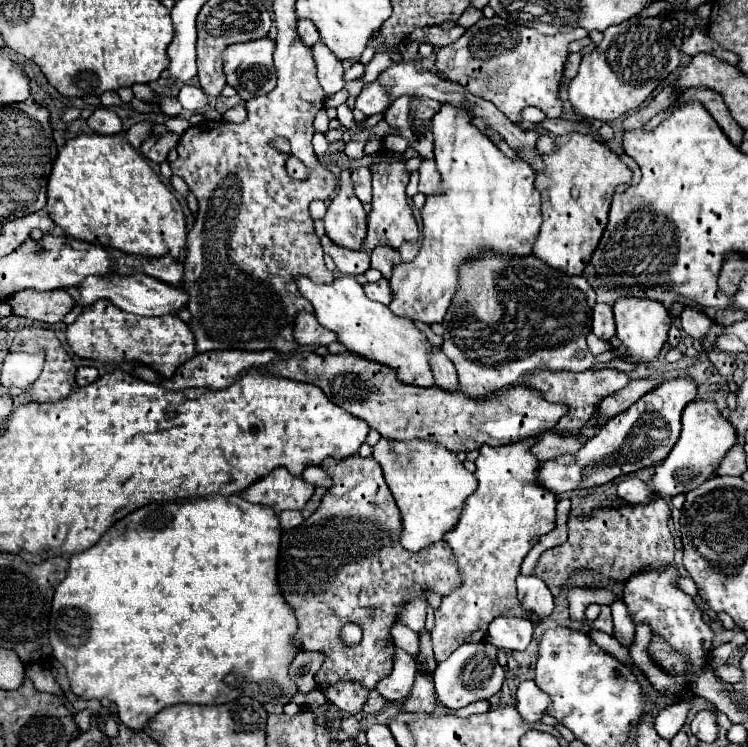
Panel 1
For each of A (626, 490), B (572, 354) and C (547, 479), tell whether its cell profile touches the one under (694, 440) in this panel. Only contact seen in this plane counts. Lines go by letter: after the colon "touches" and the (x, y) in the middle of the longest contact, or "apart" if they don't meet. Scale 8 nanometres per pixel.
A: touches (648, 491)
B: apart
C: touches (679, 432)

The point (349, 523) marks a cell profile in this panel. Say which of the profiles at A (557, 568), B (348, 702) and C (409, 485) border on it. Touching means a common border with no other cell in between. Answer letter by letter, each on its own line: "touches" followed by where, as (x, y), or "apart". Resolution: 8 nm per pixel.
A: apart
B: touches (347, 682)
C: touches (398, 510)

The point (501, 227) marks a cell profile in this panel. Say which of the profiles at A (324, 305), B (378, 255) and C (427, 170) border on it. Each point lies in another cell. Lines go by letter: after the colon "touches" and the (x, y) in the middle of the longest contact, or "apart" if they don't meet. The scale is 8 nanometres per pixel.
A: touches (397, 314)
B: touches (392, 270)
C: touches (440, 178)

